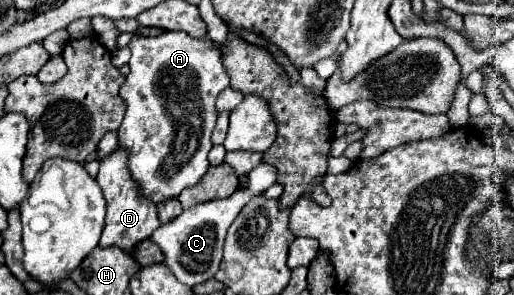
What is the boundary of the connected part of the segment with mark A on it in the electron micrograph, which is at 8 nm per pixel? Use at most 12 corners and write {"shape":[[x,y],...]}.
{"shape":[[133,35],[119,145],[159,203],[207,171],[211,39]]}

